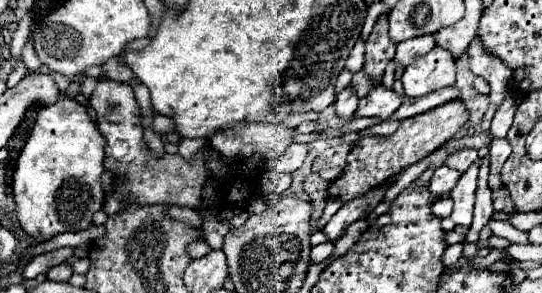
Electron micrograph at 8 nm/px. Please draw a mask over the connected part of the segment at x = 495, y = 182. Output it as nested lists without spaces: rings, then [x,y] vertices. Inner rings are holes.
[[[494,138],[492,140],[492,144],[490,144],[490,178],[488,178],[488,186],[492,190],[502,186],[500,168],[506,162],[506,158],[510,156],[510,152],[512,152],[512,148],[504,138]]]

